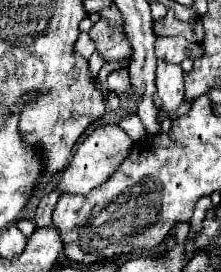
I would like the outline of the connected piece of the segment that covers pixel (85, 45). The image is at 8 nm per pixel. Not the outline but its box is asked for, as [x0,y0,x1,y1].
[76,34,96,58]

